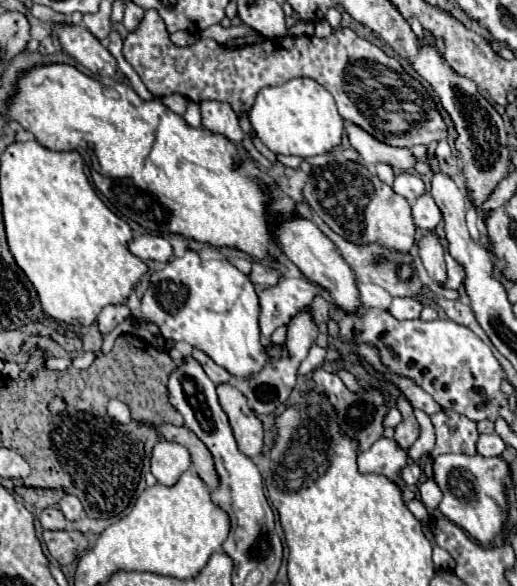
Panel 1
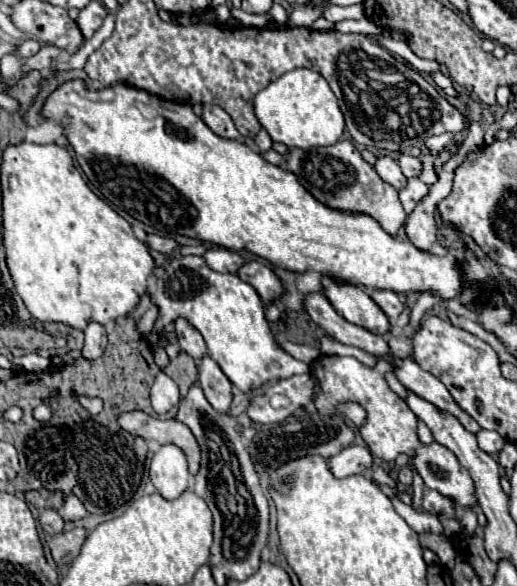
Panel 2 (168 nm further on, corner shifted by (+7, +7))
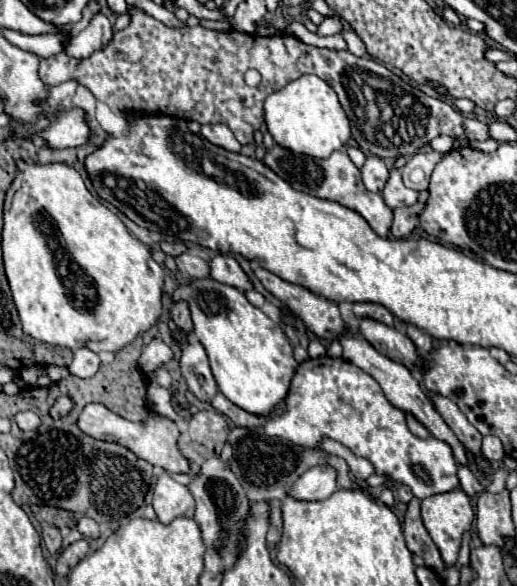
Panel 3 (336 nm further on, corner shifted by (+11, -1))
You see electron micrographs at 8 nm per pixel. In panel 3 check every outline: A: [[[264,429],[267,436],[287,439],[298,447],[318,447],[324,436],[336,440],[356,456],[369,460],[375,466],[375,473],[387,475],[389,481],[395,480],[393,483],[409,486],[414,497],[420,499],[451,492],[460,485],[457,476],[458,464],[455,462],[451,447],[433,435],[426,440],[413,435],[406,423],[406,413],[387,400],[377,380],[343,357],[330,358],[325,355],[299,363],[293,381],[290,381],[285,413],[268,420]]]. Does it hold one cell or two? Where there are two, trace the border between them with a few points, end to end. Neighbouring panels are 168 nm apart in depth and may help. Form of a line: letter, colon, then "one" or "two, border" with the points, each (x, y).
A: one

